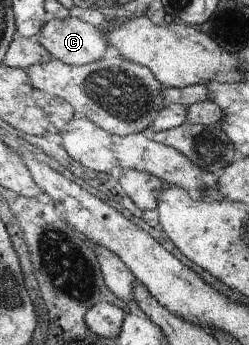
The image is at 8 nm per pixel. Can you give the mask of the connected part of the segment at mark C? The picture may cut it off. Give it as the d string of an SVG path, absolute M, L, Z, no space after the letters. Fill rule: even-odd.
M49 17L41 30L39 43L52 58L69 65L87 65L99 61L106 52L104 34L77 17Z

